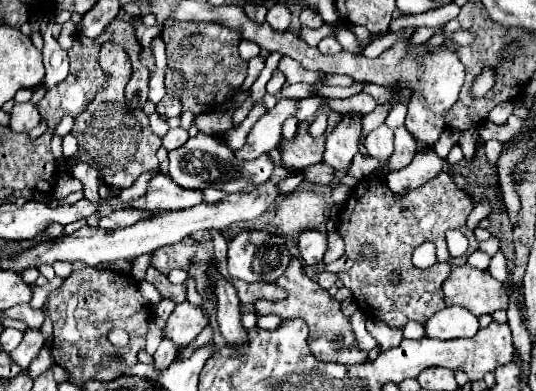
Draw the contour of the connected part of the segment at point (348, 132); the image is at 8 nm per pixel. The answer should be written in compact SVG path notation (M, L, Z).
M343 114L339 126L327 136L325 144L325 162L337 170L349 168L353 156L359 152L361 136L361 114Z

